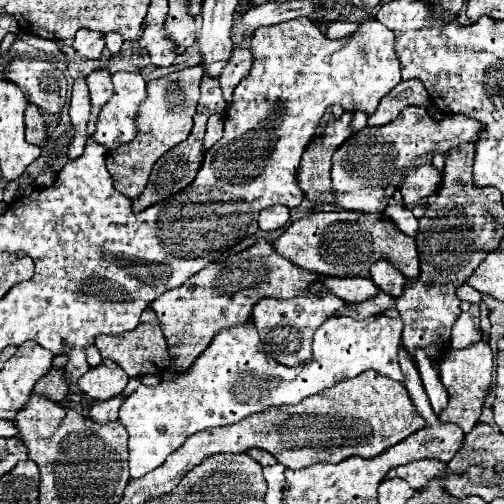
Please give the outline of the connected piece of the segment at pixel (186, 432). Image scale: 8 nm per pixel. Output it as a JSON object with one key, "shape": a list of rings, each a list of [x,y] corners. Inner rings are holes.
{"shape":[[[374,315],[362,321],[350,317],[330,317],[312,339],[312,357],[298,365],[286,367],[260,349],[256,327],[246,321],[236,329],[224,329],[216,341],[196,359],[196,363],[176,375],[172,381],[160,381],[154,387],[140,385],[120,409],[120,423],[128,431],[128,466],[130,477],[138,479],[154,471],[184,441],[204,429],[232,425],[254,413],[296,405],[304,397],[312,397],[344,379],[358,377],[366,369],[384,373],[404,383],[398,365],[398,347],[402,337],[402,321]]]}

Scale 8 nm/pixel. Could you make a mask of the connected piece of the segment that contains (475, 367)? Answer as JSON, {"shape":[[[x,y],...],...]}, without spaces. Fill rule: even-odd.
{"shape":[[[478,341],[476,345],[470,345],[466,349],[450,349],[446,353],[446,357],[440,363],[440,379],[448,391],[448,407],[442,409],[442,413],[438,413],[440,421],[458,423],[464,433],[468,433],[478,423],[482,403],[492,383],[492,365],[492,349],[484,341]]]}

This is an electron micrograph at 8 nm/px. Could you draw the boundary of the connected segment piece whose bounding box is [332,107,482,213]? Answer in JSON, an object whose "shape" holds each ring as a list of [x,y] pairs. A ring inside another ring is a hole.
{"shape":[[[408,107],[392,125],[384,127],[364,127],[362,131],[354,133],[340,149],[336,149],[332,157],[332,185],[336,193],[336,205],[350,209],[350,211],[362,211],[362,213],[382,213],[388,207],[390,197],[398,189],[398,185],[404,181],[406,173],[420,161],[420,157],[428,157],[434,151],[446,153],[452,145],[460,145],[466,141],[478,141],[482,127],[472,117],[462,114],[448,113],[440,121],[434,121],[426,109],[422,107]]]}

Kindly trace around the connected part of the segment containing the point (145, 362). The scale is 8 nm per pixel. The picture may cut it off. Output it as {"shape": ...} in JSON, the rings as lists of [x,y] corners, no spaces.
{"shape":[[[146,309],[142,313],[140,325],[136,329],[132,329],[132,333],[124,333],[124,335],[116,335],[116,337],[98,335],[94,339],[94,345],[98,347],[102,357],[116,361],[128,373],[128,377],[142,377],[146,373],[164,373],[166,341],[164,341],[164,335],[160,333],[160,323],[156,321],[156,313],[152,313],[152,309]]]}

